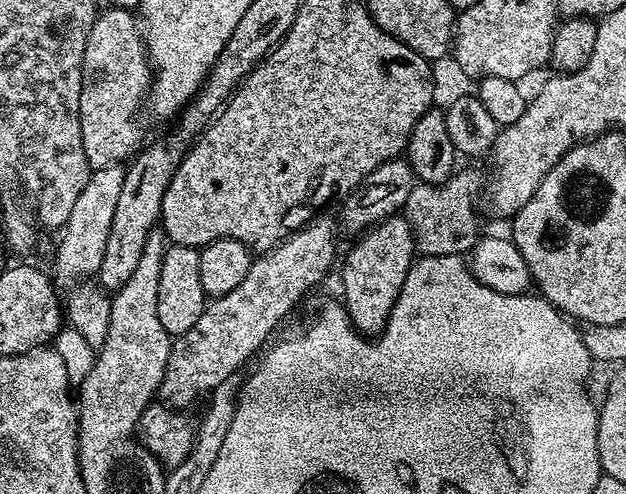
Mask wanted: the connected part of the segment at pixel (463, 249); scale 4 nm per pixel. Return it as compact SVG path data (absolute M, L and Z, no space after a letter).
M458 168L445 183L431 184L416 182L410 196L401 210L413 230L415 249L422 256L463 255L472 250L479 238L477 215L475 213L475 194L487 181L484 173L475 168Z

